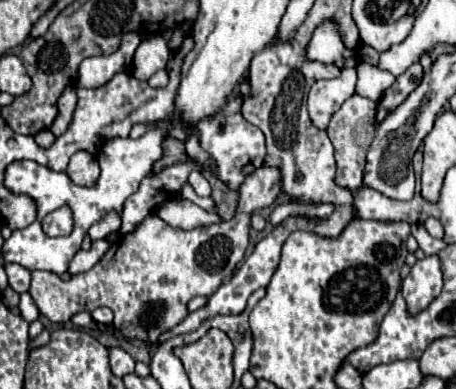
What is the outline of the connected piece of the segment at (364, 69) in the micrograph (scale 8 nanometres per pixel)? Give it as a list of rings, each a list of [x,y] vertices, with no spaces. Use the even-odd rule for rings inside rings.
[[[366,62],[358,64],[358,84],[356,84],[356,94],[370,98],[370,100],[380,100],[386,92],[386,88],[390,88],[394,84],[394,76],[386,70],[380,70],[378,66],[370,66]]]

